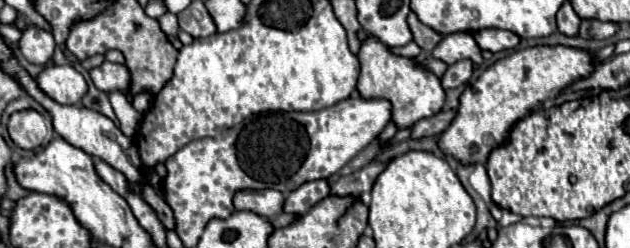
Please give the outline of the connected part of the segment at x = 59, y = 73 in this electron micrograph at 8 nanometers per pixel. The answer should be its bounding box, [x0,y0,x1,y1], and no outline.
[37,65,87,105]

